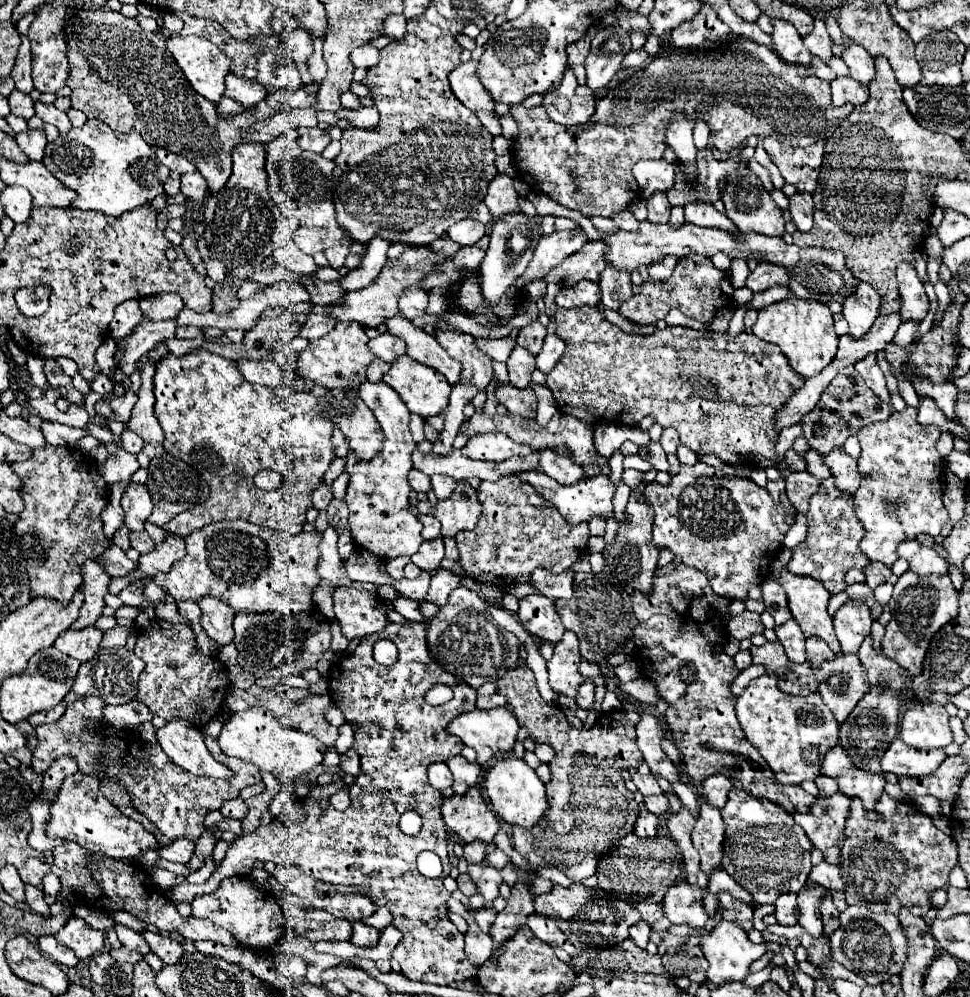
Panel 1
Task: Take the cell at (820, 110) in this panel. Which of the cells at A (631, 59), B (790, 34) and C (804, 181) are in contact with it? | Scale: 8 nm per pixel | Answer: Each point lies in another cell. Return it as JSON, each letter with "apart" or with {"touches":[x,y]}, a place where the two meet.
{"A":{"touches":[644,66]},"B":{"touches":[779,55]},"C":{"touches":[793,145]}}

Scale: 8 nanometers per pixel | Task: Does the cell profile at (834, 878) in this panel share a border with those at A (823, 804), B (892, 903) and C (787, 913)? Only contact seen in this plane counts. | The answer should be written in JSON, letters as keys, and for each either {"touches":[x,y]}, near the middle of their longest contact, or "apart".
{"A":{"touches":[830,863]},"B":{"touches":[843,878]},"C":"apart"}

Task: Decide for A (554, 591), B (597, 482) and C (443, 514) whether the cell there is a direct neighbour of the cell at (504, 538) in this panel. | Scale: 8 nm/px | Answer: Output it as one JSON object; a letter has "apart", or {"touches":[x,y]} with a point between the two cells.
{"A":{"touches":[547,570]},"B":{"touches":[549,502]},"C":{"touches":[477,517]}}

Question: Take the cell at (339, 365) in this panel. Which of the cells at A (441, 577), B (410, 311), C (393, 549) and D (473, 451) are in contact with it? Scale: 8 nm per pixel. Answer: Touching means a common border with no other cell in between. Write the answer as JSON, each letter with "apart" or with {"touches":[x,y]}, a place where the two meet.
{"A":"apart","B":"apart","C":{"touches":[361,382]},"D":"apart"}

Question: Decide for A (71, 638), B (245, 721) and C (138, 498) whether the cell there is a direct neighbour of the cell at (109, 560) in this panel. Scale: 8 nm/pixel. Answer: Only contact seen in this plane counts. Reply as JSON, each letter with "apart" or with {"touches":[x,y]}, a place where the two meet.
{"A":"apart","B":"apart","C":"apart"}

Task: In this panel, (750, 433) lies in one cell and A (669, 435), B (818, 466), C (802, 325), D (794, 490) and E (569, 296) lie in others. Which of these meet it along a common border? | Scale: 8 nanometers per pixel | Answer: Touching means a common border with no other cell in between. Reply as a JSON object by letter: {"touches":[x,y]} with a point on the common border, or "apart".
{"A":{"touches":[676,431]},"B":"apart","C":{"touches":[781,352]},"D":"apart","E":{"touches":[576,306]}}

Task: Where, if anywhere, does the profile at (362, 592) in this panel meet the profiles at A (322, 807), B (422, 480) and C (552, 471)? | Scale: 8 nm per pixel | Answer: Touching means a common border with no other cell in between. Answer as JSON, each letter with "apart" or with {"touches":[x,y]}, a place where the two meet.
{"A":{"touches":[375,632]},"B":"apart","C":"apart"}

